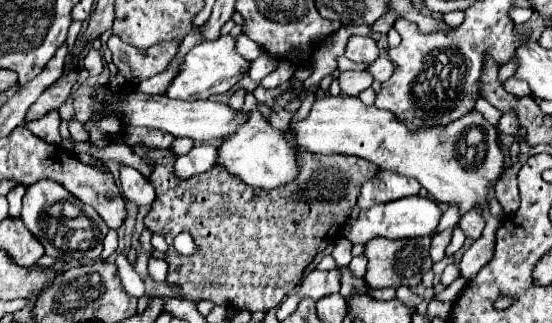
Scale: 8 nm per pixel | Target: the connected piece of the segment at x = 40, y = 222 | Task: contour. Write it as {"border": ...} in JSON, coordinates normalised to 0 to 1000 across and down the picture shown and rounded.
{"border":[[[71,557],[67,570],[49,576],[38,681],[45,706],[53,706],[53,718],[60,718],[60,731],[78,755],[82,786],[111,799],[114,811],[176,805],[197,712],[165,638],[150,632],[132,607],[121,607],[118,582],[100,557]]]}

